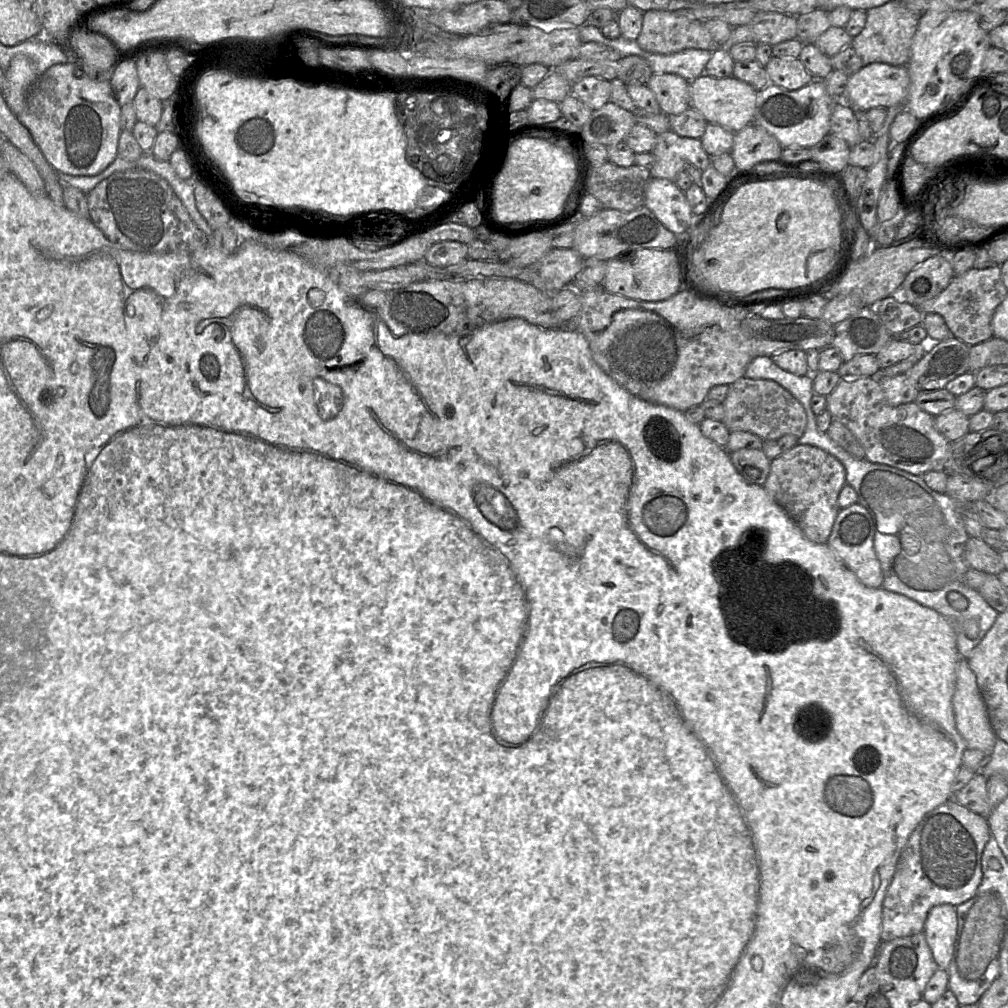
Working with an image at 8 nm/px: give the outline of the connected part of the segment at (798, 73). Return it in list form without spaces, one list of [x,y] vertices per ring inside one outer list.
[[[772,56],[765,69],[769,84],[787,90],[800,89],[814,80],[812,74],[798,58],[777,58]]]

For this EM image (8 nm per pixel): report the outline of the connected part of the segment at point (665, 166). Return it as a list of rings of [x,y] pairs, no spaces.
[[[669,130],[657,136],[651,151],[655,162],[650,169],[652,178],[664,178],[675,182],[685,163],[691,163],[702,171],[711,165],[711,157],[704,150],[701,140],[681,137]]]

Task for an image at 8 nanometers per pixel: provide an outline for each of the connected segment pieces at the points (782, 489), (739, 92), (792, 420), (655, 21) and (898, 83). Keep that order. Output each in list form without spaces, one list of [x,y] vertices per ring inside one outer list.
[[[796,444],[771,460],[770,472],[763,487],[809,541],[825,544],[840,511],[837,500],[845,484],[846,471],[836,457],[817,446]]]
[[[702,74],[690,82],[689,91],[691,107],[700,112],[708,123],[718,124],[735,133],[754,122],[758,91],[744,81]]]
[[[742,377],[729,385],[728,394],[722,405],[724,407],[722,422],[730,432],[749,431],[763,440],[773,440],[784,435],[799,438],[806,429],[807,415],[802,403],[773,380]]]
[[[663,10],[643,13],[643,26],[636,41],[640,48],[655,54],[673,54],[686,49],[713,52],[719,48],[704,27],[704,21]]]
[[[871,63],[849,76],[843,101],[848,102],[852,109],[864,111],[902,105],[909,84],[906,66]]]

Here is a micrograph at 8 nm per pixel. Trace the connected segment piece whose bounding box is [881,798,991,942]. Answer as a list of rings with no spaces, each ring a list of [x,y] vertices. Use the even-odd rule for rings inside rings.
[[[950,798],[928,812],[910,835],[887,889],[882,911],[881,942],[923,932],[930,909],[940,904],[959,904],[975,896],[982,880],[981,857],[991,837],[988,821]]]

